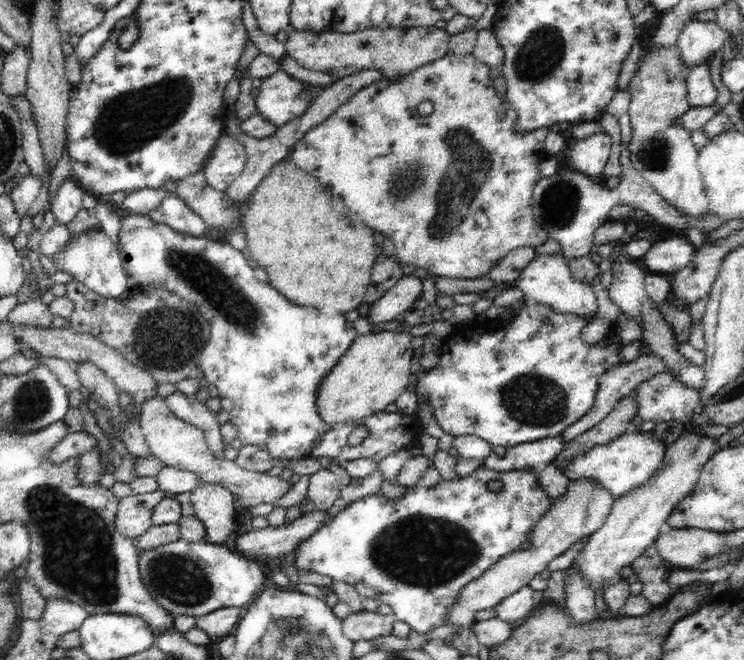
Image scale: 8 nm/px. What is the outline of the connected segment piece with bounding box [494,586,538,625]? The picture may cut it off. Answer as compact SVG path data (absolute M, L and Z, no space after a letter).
M524 586L509 598L506 598L501 604L498 604L494 611L499 620L517 625L530 617L538 606L535 604L534 591L528 586Z

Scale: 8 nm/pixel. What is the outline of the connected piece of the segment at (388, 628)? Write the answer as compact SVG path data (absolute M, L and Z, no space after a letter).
M376 611L354 612L342 620L342 632L354 643L360 640L372 641L376 637L391 634L396 621L394 614L382 616Z

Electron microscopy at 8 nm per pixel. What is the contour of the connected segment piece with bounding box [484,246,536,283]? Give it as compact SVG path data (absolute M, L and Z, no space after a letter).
M532 246L516 248L516 250L512 250L512 252L500 258L484 277L492 279L495 283L510 283L521 275L522 269L534 257L536 257L535 248Z

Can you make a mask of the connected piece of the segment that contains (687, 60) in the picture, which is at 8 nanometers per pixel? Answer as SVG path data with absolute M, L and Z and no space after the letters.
M690 19L680 29L676 44L685 72L714 56L727 38L727 32L716 21Z

